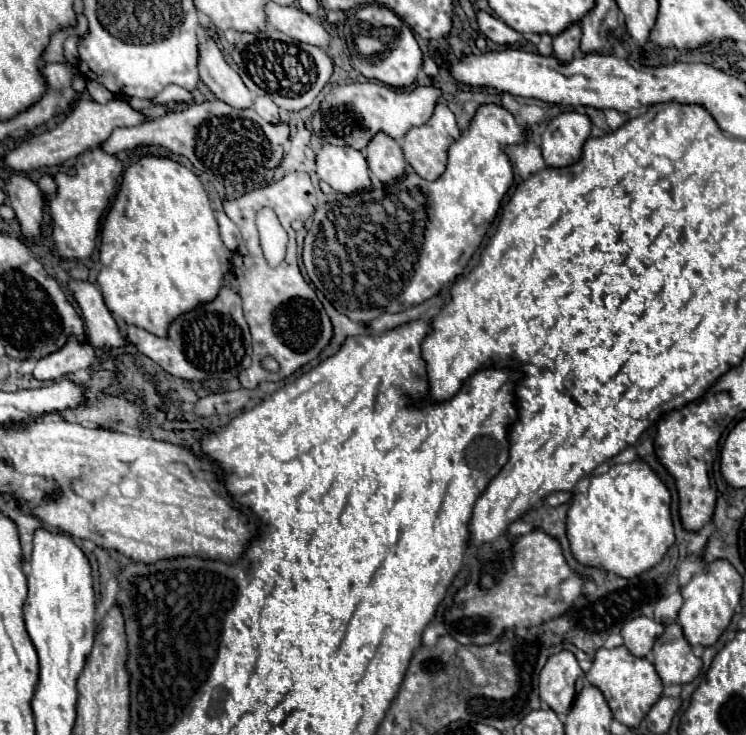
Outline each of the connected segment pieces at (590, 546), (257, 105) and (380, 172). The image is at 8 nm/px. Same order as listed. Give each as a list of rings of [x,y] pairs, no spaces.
[[[640,459],[614,465],[606,473],[594,477],[586,493],[574,495],[568,509],[566,535],[578,563],[598,567],[624,579],[642,575],[656,567],[674,543],[670,491]]]
[[[266,95],[256,97],[256,101],[254,101],[254,105],[252,105],[252,107],[254,107],[254,109],[256,109],[256,113],[258,113],[260,117],[264,117],[268,123],[278,123],[278,121],[280,121],[278,105],[276,105],[270,97],[266,97]]]
[[[378,131],[378,135],[374,135],[374,139],[370,139],[366,153],[368,153],[366,159],[368,159],[370,171],[382,183],[390,183],[404,173],[406,159],[402,155],[398,141],[390,139],[390,135],[382,135],[382,131]]]

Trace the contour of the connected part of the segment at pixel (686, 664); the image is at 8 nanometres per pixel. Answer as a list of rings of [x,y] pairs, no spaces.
[[[678,623],[666,625],[652,649],[652,663],[664,685],[690,683],[702,669],[702,661],[692,653]]]

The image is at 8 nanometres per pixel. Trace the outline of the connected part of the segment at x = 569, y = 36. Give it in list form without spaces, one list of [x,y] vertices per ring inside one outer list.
[[[572,23],[570,27],[566,27],[562,33],[554,37],[554,55],[564,63],[570,61],[574,57],[574,49],[580,45],[580,37],[582,37],[580,23]]]

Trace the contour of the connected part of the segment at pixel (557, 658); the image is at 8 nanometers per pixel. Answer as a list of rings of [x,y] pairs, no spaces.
[[[570,651],[552,655],[540,673],[540,699],[558,715],[566,715],[576,695],[580,665]]]

